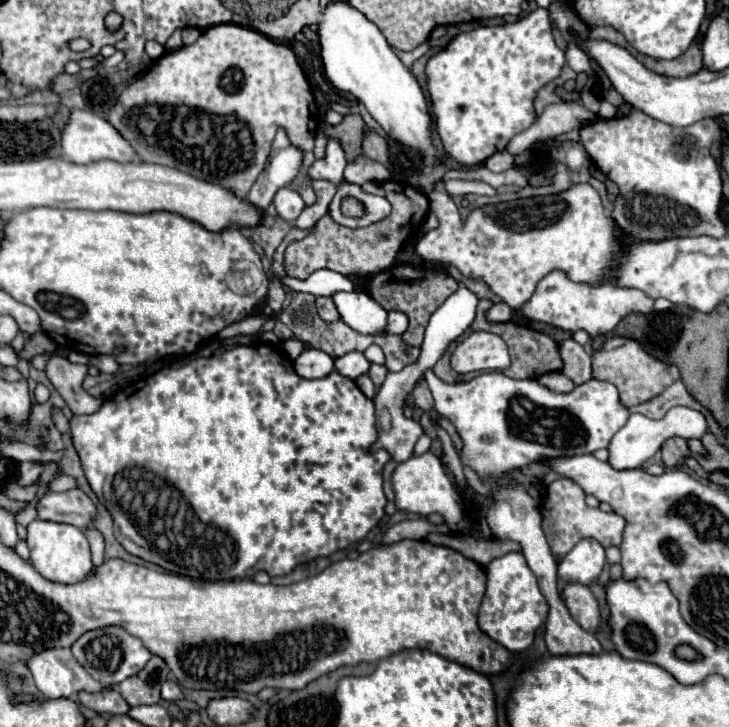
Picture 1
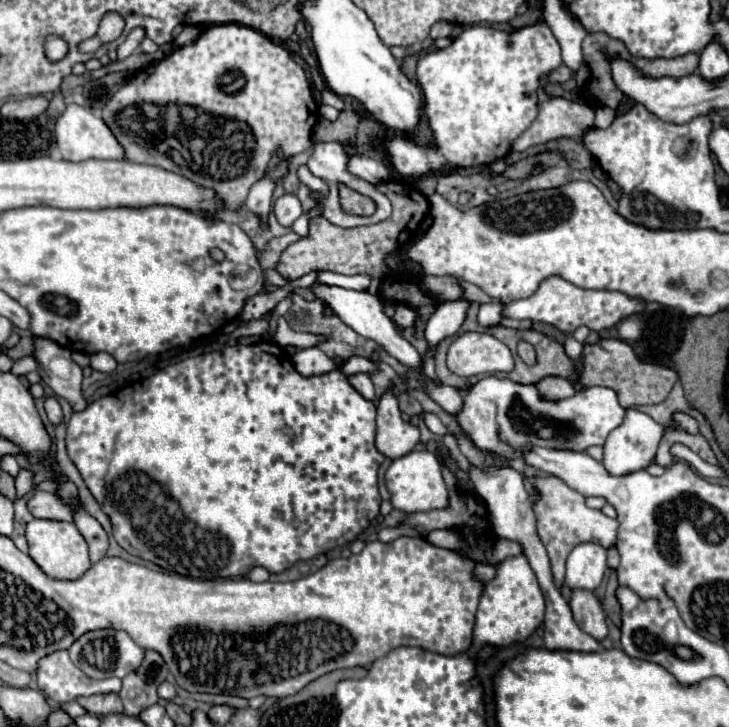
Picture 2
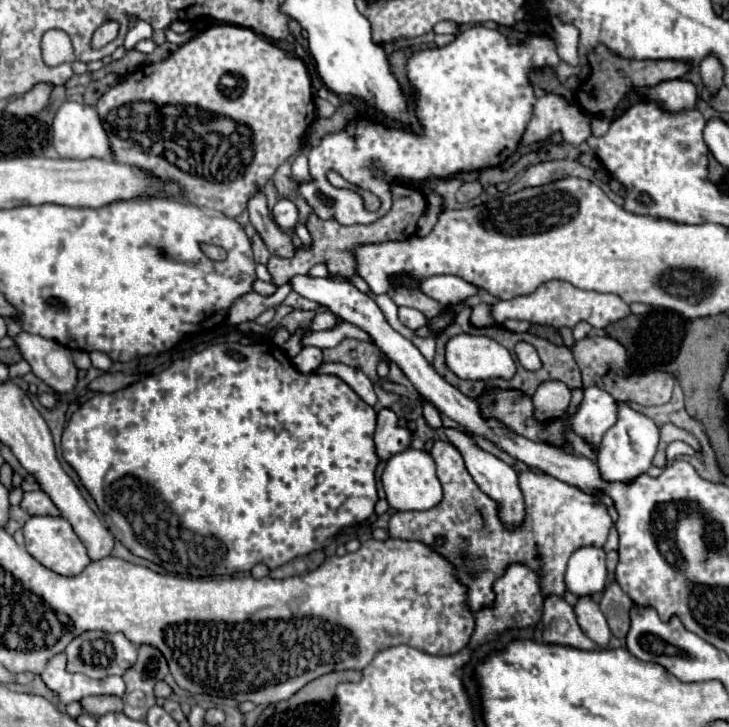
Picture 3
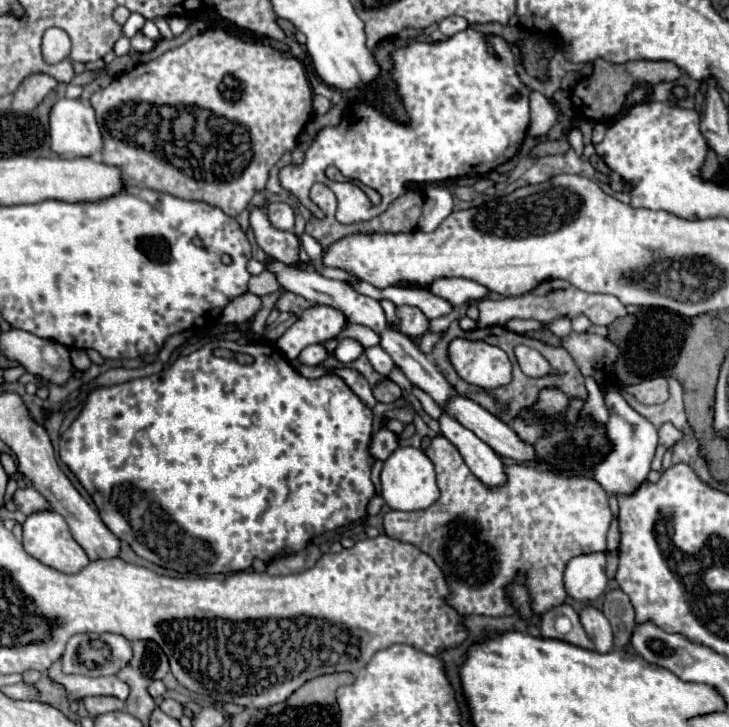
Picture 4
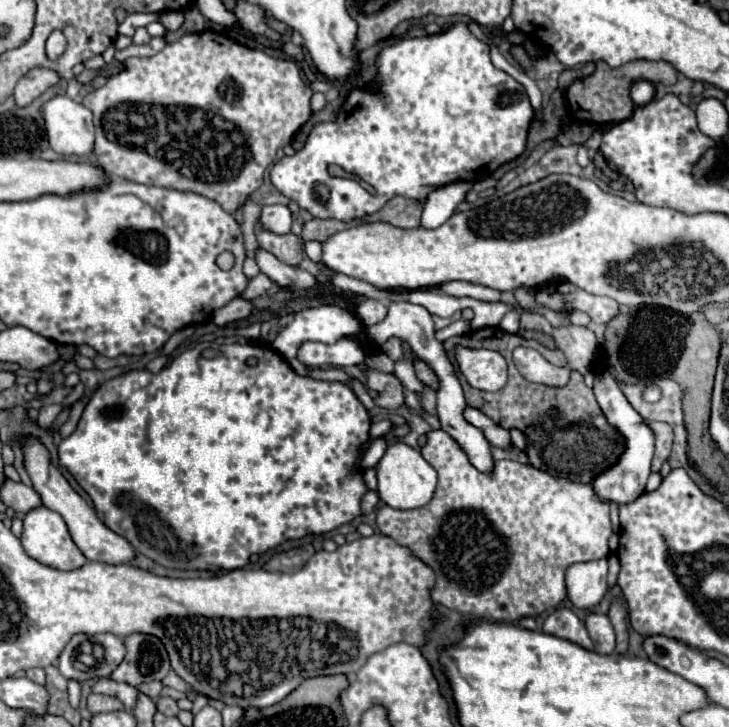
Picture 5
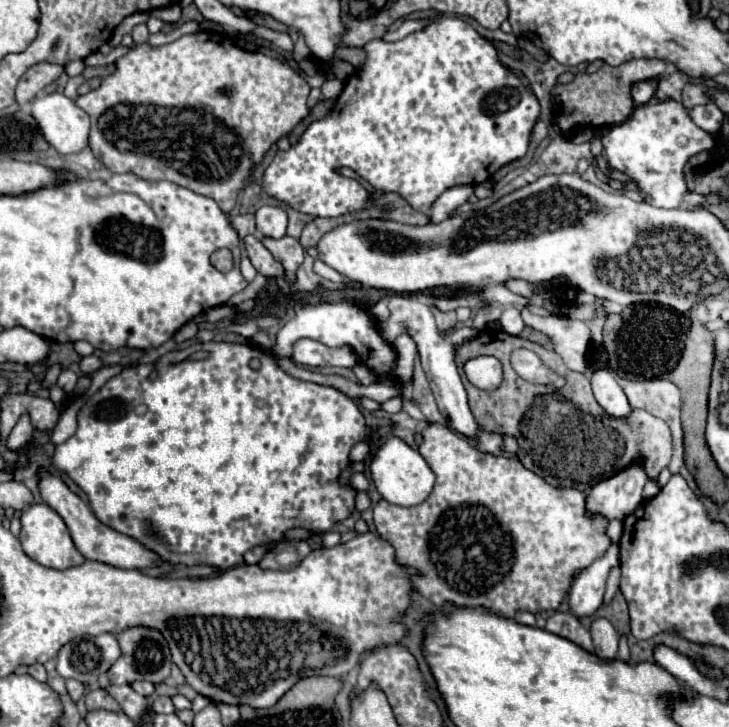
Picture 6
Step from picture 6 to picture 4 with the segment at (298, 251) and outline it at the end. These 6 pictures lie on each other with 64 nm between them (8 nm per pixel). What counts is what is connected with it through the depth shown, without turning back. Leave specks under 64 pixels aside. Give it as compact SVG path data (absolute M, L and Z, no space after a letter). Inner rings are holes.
M264 208L250 210L250 226L256 234L256 242L268 256L284 264L292 264L298 260L298 246L300 246L298 236L294 232L282 232L274 228Z

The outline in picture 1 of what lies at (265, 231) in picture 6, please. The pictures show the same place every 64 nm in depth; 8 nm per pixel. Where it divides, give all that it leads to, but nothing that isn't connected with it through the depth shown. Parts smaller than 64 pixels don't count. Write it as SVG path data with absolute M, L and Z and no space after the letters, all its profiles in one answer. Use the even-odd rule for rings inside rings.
M284 186L284 188L280 188L280 190L276 192L276 196L274 196L274 206L276 206L276 212L278 212L278 216L280 216L282 220L289 225L290 222L294 222L295 226L300 212L302 212L302 208L304 208L304 200L302 200L302 196L300 196L296 190Z

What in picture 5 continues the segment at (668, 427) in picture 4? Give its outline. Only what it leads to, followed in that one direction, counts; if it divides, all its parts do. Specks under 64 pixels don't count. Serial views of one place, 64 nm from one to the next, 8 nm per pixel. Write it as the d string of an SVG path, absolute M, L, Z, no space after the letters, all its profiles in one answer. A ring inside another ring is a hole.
M648 422L648 426L652 426L654 436L656 436L656 452L654 452L654 460L652 460L652 470L658 472L670 454L674 430L672 430L672 426L668 426L664 422Z

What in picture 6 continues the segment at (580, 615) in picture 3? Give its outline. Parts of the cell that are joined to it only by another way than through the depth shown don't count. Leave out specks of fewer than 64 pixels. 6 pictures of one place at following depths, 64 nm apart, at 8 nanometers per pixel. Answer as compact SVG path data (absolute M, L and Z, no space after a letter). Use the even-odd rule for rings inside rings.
M596 618L596 620L592 620L590 632L592 632L594 646L596 646L596 654L600 658L616 658L618 634L616 634L616 628L612 626L612 622L606 618Z

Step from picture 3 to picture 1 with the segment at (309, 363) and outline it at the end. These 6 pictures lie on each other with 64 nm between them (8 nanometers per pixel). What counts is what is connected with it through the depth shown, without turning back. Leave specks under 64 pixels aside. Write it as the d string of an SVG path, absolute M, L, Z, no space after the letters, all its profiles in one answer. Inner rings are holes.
M308 348L294 360L294 370L302 378L324 378L334 370L334 358L322 350Z

